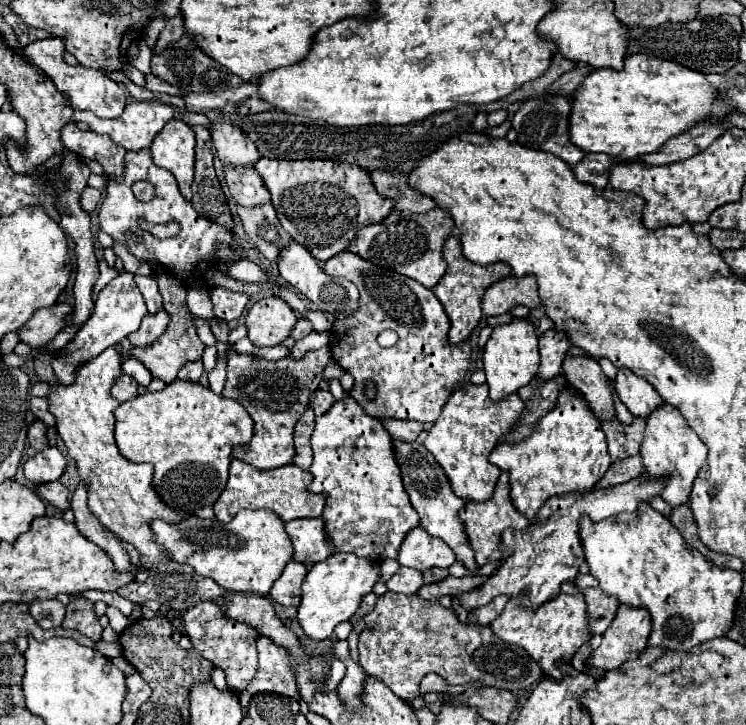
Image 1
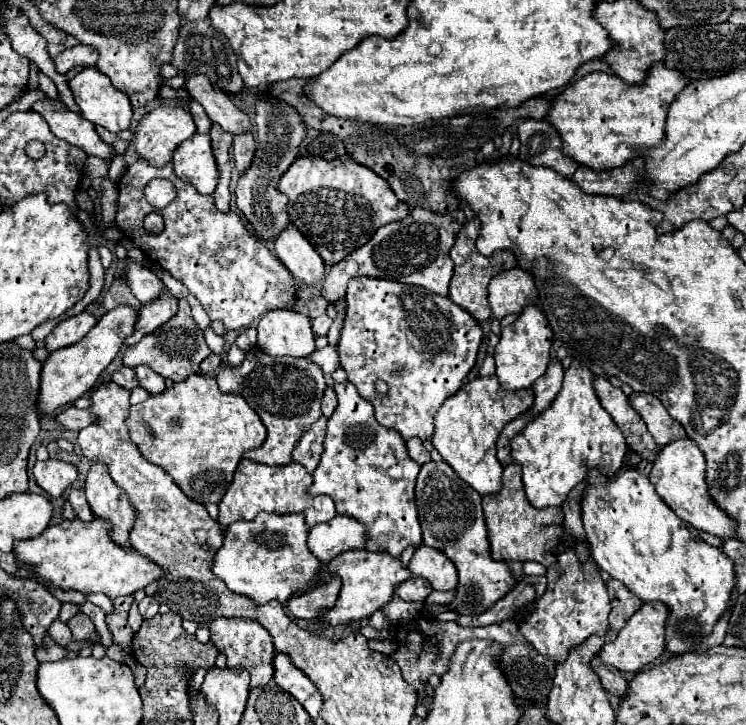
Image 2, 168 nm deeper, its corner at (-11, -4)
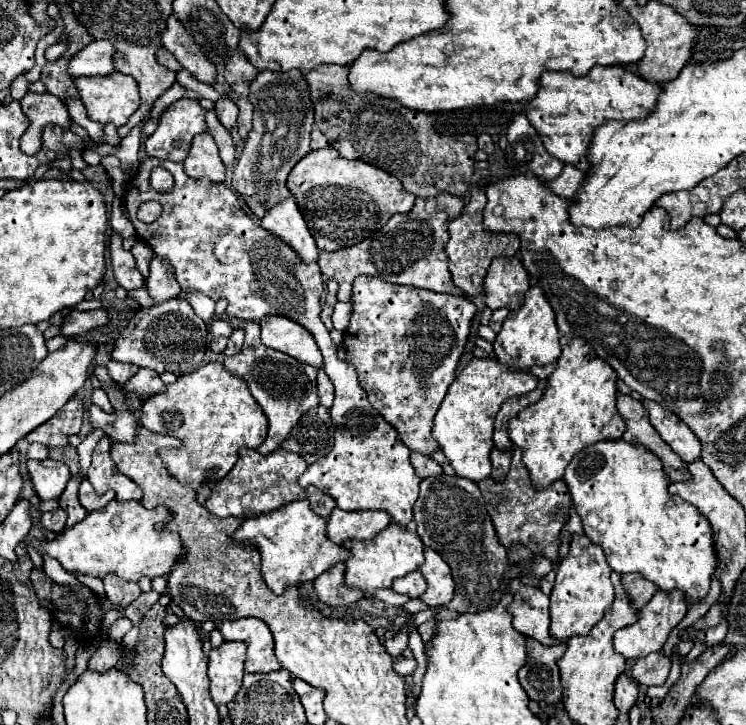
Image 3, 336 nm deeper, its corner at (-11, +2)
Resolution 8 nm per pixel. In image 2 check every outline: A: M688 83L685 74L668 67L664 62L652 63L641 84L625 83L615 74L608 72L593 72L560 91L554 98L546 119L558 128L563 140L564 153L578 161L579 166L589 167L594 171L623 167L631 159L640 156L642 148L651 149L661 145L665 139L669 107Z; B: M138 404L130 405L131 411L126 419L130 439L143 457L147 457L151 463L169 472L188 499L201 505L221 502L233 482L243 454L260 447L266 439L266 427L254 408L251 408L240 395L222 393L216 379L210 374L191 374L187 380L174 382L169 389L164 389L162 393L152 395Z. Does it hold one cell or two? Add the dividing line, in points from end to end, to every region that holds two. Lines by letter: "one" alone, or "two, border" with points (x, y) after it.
A: one
B: one

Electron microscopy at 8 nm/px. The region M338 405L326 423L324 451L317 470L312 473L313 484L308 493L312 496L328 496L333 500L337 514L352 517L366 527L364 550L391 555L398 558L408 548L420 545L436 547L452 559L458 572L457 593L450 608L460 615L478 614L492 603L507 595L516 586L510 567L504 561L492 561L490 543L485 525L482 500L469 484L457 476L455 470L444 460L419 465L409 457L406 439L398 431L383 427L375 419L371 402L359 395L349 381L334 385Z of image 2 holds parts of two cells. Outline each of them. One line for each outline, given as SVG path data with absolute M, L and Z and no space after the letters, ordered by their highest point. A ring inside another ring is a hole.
M349 381L334 385L338 405L326 423L324 451L317 470L312 473L313 484L308 493L312 496L328 496L333 500L337 514L352 517L366 527L364 550L391 555L398 558L408 548L423 545L423 535L418 517L414 488L419 474L419 463L409 457L406 439L398 431L383 427L375 419L371 402L359 395Z
M444 460L421 465L414 488L424 545L436 547L452 559L458 572L457 593L450 608L460 615L478 614L507 595L516 586L510 567L504 561L492 561L482 500L469 484L457 476Z

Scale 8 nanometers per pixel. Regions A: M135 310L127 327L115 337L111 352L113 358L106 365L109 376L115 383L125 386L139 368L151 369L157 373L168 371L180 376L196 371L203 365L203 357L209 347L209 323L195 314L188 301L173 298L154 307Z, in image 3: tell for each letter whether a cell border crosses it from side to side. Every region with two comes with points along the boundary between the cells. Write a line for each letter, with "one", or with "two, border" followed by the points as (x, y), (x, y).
A: two, border (112, 359), (131, 362), (139, 367)

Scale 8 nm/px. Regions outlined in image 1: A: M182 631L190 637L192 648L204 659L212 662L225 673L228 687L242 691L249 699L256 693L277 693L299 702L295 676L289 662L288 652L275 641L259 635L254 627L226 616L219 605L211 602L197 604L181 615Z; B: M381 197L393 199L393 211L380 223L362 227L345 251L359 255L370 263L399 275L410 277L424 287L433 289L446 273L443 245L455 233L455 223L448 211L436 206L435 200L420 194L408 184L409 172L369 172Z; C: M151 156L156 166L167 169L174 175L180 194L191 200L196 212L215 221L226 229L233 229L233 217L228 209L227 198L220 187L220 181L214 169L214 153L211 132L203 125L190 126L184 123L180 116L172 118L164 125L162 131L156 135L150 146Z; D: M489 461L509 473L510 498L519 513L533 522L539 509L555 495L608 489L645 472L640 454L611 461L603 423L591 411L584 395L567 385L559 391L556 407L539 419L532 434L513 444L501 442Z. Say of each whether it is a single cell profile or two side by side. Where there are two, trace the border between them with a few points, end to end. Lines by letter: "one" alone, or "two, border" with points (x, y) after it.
A: two, border (259, 635), (255, 643), (257, 669), (243, 692)
B: two, border (436, 206), (420, 213), (407, 210), (393, 210)
C: two, border (192, 126), (195, 144), (191, 200)
D: two, border (613, 462), (595, 485), (587, 491)

